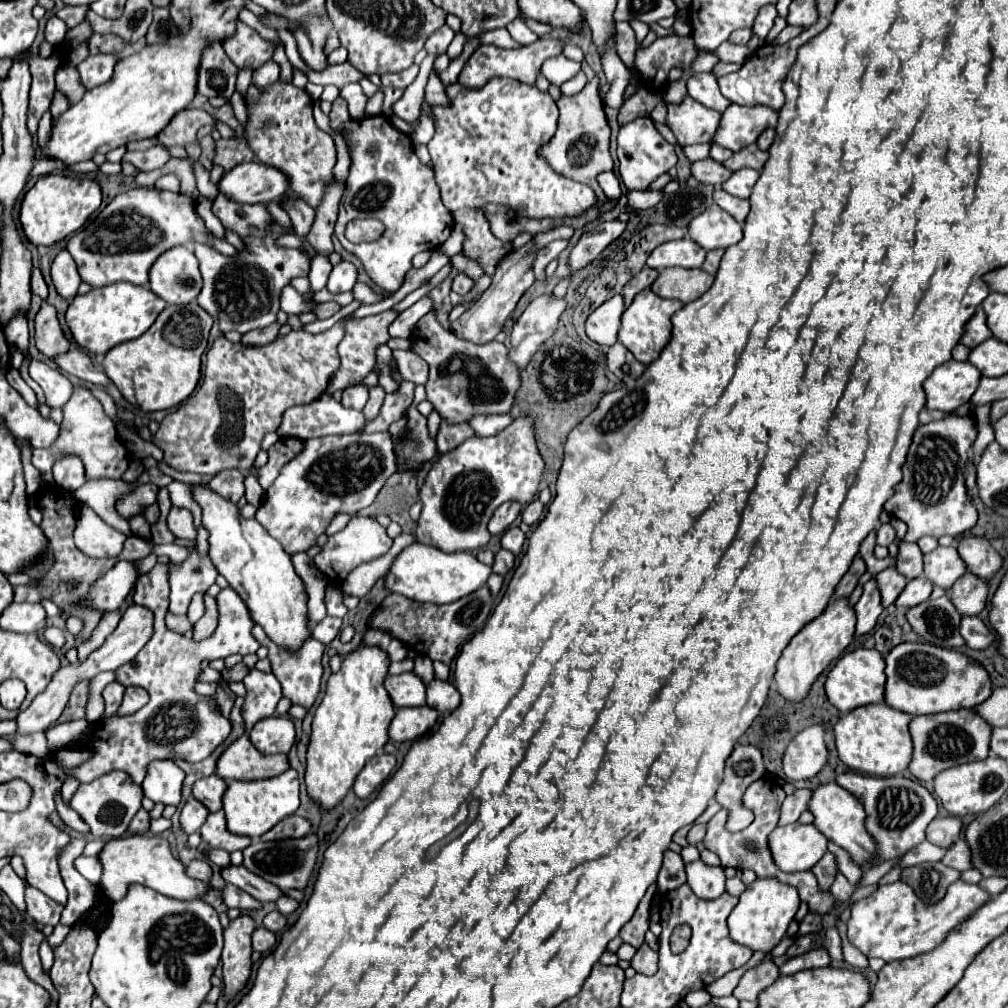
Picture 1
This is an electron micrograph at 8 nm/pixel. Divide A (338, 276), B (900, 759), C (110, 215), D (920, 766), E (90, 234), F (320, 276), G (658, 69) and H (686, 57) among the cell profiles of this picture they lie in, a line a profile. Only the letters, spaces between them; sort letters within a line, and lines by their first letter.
A
B
C E
D
F
G H

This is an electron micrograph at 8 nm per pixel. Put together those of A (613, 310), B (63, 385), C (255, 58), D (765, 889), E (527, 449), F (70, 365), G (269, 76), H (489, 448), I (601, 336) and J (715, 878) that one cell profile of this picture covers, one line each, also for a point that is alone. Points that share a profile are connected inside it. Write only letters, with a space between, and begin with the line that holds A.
A I
B
C
D
E H
F
G
J

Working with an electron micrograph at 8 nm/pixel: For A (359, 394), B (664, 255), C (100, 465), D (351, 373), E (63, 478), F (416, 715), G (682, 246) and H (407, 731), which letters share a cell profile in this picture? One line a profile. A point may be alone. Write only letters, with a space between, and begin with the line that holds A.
A
B G
C
D
E
F H

